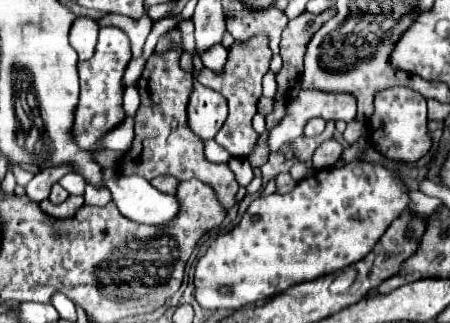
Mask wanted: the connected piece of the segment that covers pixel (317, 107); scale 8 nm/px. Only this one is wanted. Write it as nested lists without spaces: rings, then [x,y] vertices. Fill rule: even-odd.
[[[300,90],[290,104],[286,104],[284,120],[274,126],[270,132],[270,150],[276,152],[286,144],[288,140],[302,134],[304,124],[320,116],[324,120],[344,120],[350,122],[356,118],[356,102],[350,98],[350,94],[326,94],[326,92],[312,92],[312,90]]]

